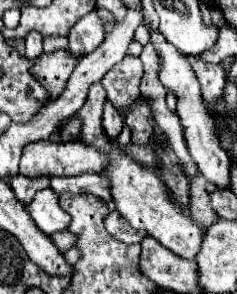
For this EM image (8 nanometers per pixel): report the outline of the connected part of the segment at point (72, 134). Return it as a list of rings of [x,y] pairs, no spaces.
[[[74,116],[60,128],[60,140],[62,142],[74,142],[74,140],[78,140],[80,130],[82,130],[82,122],[78,116]]]

